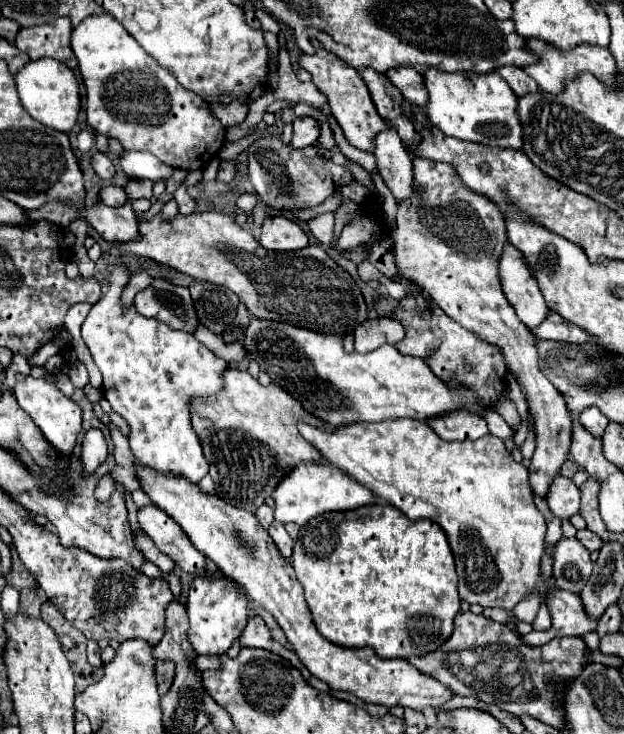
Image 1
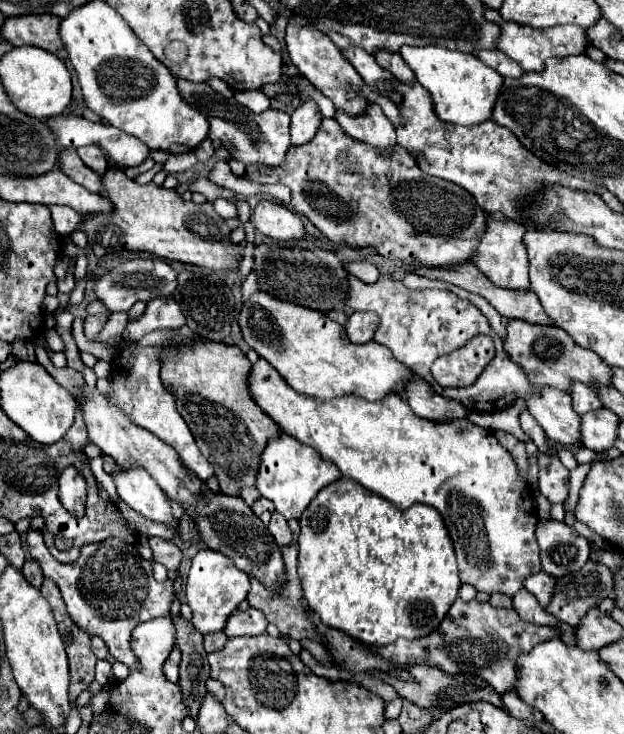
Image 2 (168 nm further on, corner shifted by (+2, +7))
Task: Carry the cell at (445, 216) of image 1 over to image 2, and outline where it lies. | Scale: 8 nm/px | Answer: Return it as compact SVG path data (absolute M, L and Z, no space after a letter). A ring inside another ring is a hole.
M323 118L317 136L303 144L291 146L283 166L247 166L241 176L261 184L285 184L291 188L291 206L299 214L307 216L331 242L351 248L375 248L377 254L393 258L403 266L419 262L423 266L453 266L471 260L481 236L485 234L485 212L475 206L475 198L455 186L453 182L427 176L415 166L415 158L401 148L393 146L391 154L375 150L355 138L351 138L337 120Z

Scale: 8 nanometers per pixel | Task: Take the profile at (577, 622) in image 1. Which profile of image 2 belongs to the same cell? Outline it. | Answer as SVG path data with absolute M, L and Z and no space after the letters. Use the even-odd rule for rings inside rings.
M535 572L531 576L525 578L525 588L535 594L535 598L539 600L539 604L545 608L547 602L551 600L553 594L553 586L555 586L555 578L551 578L547 572Z

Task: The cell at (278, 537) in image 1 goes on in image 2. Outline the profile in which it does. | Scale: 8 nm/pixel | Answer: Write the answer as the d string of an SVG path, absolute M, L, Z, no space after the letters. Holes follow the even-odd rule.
M273 512L273 516L271 516L269 532L273 534L273 538L275 538L275 542L277 542L279 546L293 542L293 538L291 538L291 528L289 528L287 520L285 520L283 516L279 516L277 512Z

